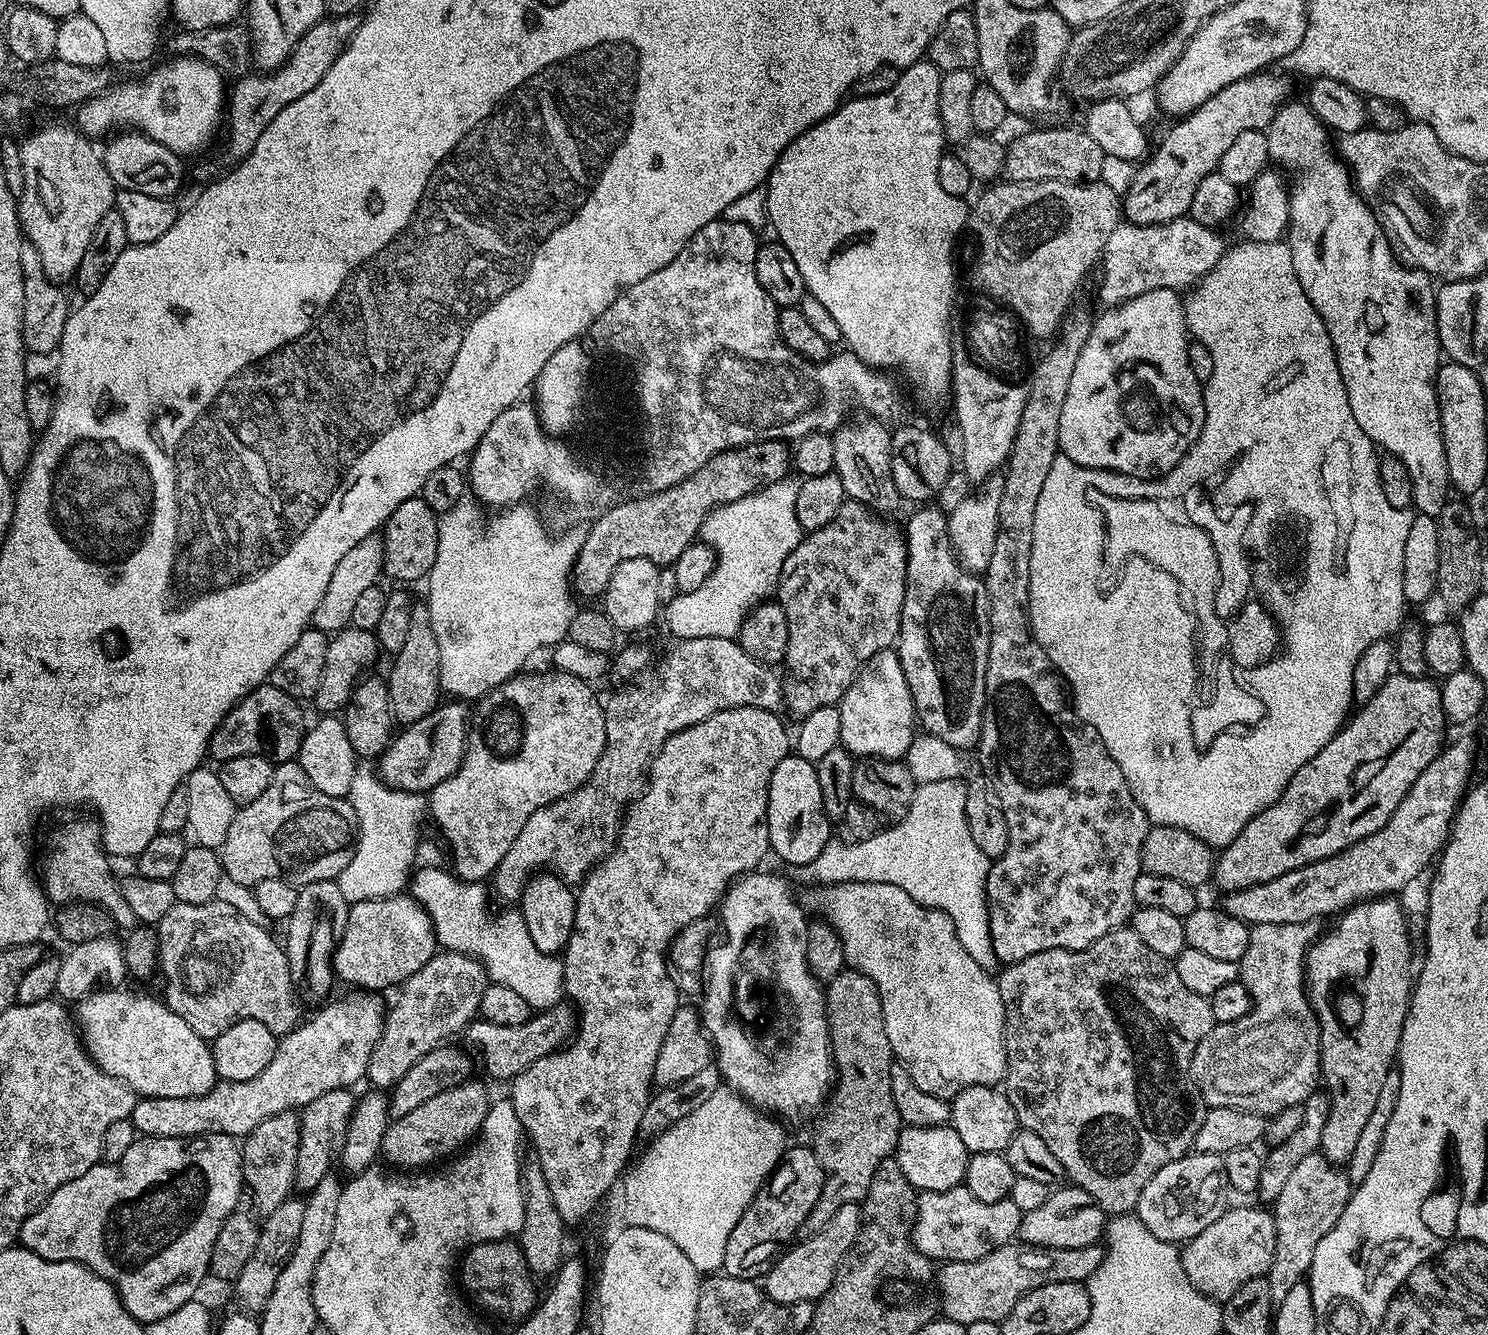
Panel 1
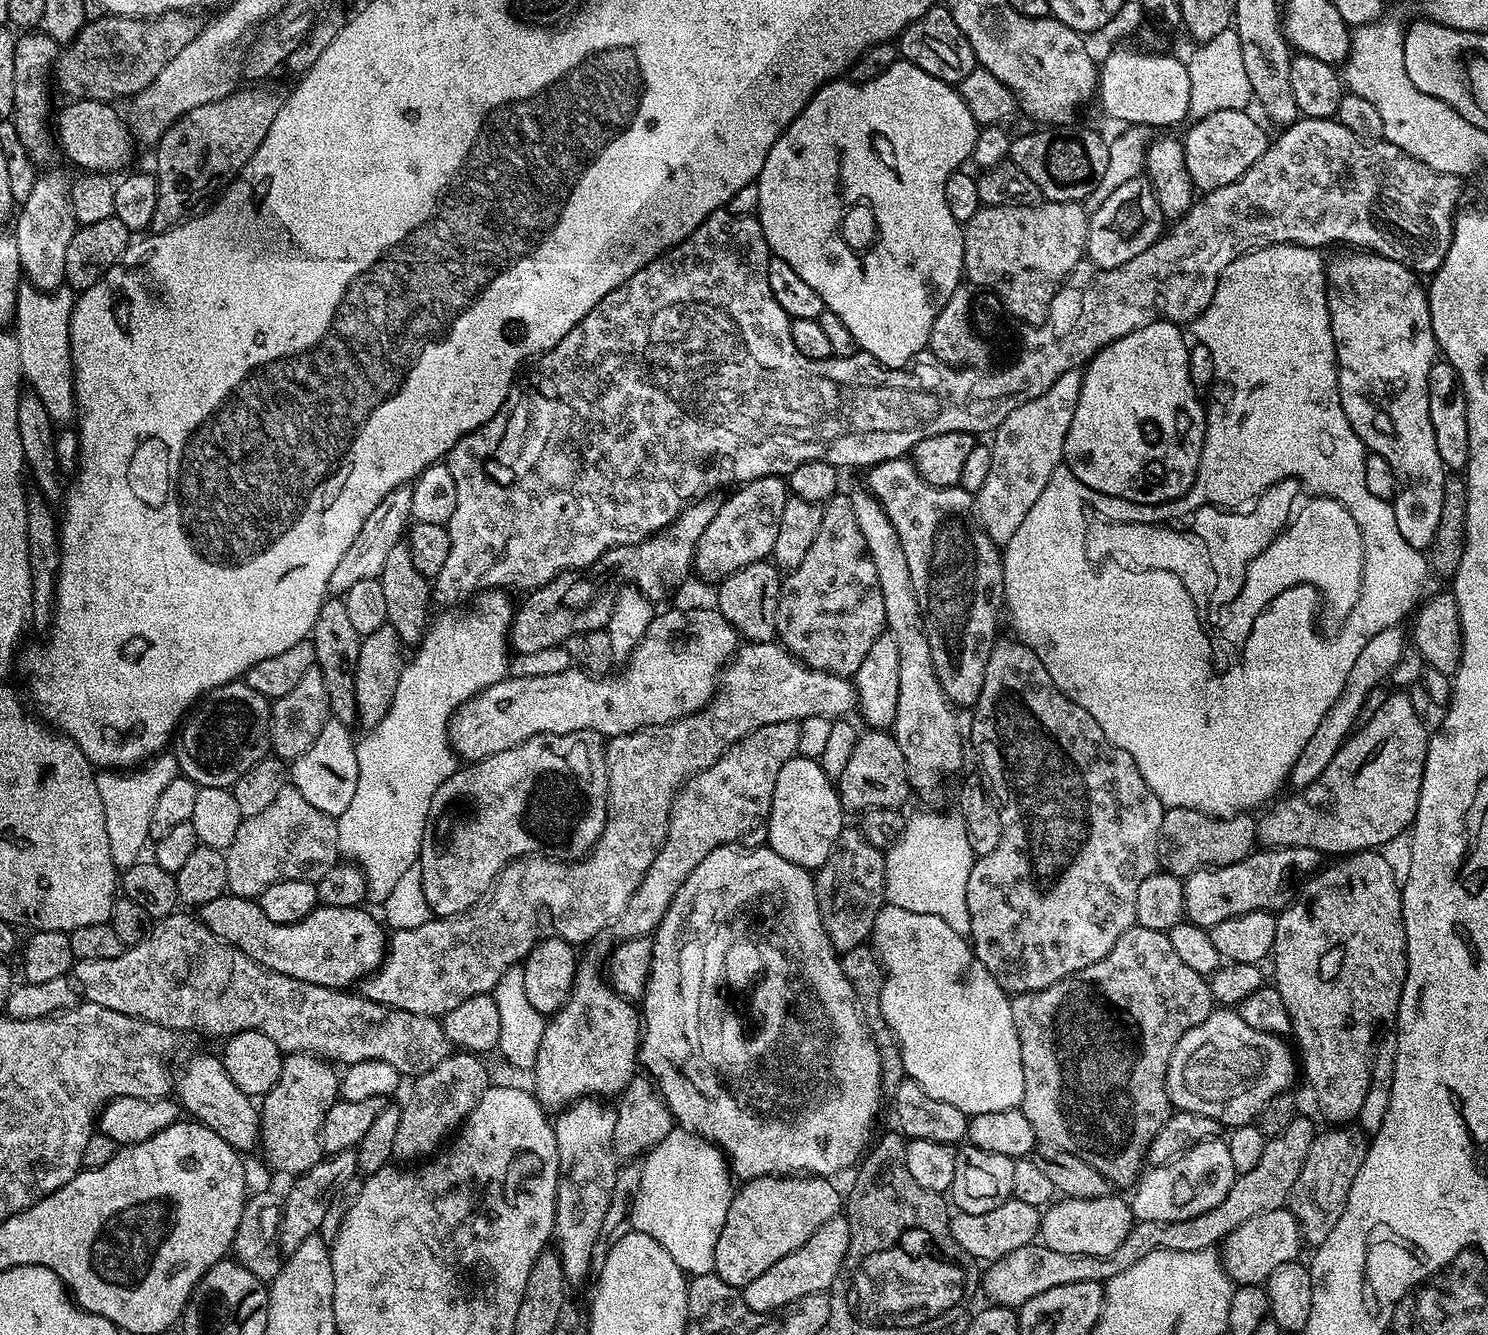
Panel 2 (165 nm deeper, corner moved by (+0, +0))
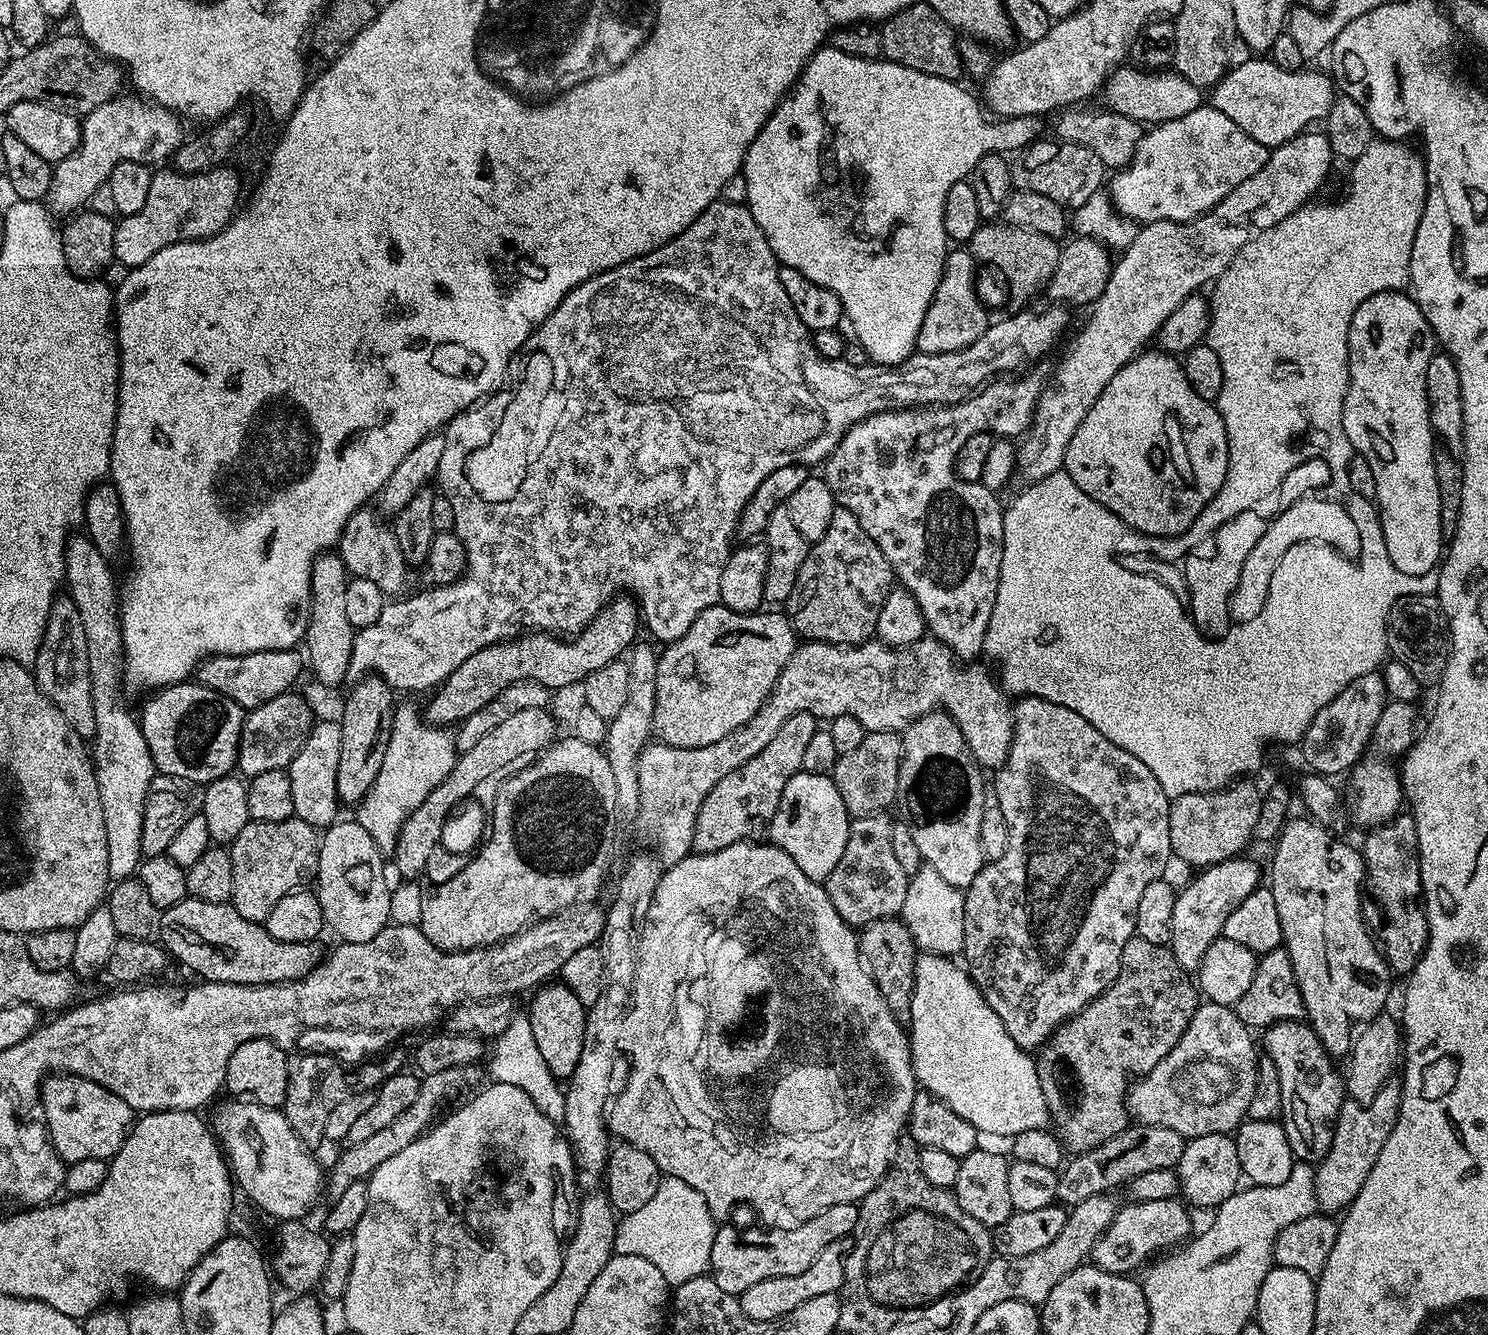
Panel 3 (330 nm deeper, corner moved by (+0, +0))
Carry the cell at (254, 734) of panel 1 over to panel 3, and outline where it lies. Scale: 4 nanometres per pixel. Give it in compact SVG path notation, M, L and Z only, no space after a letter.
M199 682L171 684L149 696L152 697L138 712L138 719L159 775L186 778L205 786L229 775L237 767L246 715L241 704Z

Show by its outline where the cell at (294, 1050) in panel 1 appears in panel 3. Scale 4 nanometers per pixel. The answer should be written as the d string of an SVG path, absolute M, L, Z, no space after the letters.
M71 1074L49 1075L43 1081L39 1103L42 1108L44 1104L43 1119L52 1146L68 1166L83 1159L111 1161L134 1123L134 1110L118 1094Z

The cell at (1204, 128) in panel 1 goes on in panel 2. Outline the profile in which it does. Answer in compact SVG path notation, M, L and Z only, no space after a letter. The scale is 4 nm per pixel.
M1139 176L1118 186L1098 210L1088 219L1088 236L1085 253L1093 267L1114 269L1125 265L1152 247L1163 235L1166 226L1157 196L1147 177Z

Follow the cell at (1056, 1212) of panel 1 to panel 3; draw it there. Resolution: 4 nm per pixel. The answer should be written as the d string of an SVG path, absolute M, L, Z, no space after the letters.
M1168 1198L1128 1202L1125 1208L1123 1205L1110 1222L1108 1229L1100 1235L1100 1240L1092 1250L1091 1259L1100 1266L1111 1265L1111 1260L1116 1260L1117 1269L1128 1270L1124 1268L1136 1268L1143 1260L1151 1261L1157 1254L1183 1245L1189 1239L1188 1231L1192 1228L1192 1220L1188 1217L1189 1209L1183 1203L1180 1205L1177 1202L1179 1202L1177 1199Z

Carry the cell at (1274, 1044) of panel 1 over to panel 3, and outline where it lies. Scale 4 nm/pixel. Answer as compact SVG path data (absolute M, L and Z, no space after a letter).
M1204 1002L1197 1007L1194 1018L1188 1023L1188 1028L1182 1038L1144 1076L1139 1077L1131 1085L1126 1101L1128 1111L1141 1121L1141 1125L1166 1126L1174 1130L1177 1137L1191 1138L1206 1134L1235 1133L1244 1123L1248 1115L1250 1098L1254 1098L1256 1085L1256 1070L1258 1067L1258 1052L1252 1049L1249 1029L1236 1017L1235 1011L1228 1006L1213 1006Z

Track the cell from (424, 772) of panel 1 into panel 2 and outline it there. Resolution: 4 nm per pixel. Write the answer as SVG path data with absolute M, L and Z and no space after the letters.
M715 607L672 608L661 616L660 613L653 615L642 642L638 642L620 673L617 671L615 674L593 676L591 672L582 672L573 666L565 672L547 674L546 677L507 675L477 696L471 696L454 713L448 724L448 743L461 761L475 762L494 754L502 754L502 750L510 750L535 736L595 732L601 738L611 738L685 720L702 711L716 695L722 673L738 651L736 640L738 641L736 629Z

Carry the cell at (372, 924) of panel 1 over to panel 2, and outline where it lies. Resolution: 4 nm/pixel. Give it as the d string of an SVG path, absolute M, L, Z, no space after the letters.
M225 894L214 902L199 905L198 916L209 932L217 933L221 940L242 950L242 954L271 972L344 990L355 980L357 983L372 975L384 961L385 925L364 910L360 906L320 904L313 912L306 914L302 922L279 924L270 922L270 918L262 914L255 899Z

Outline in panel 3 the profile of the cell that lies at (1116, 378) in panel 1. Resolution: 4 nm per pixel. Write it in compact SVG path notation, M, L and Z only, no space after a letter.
M1163 350L1148 351L1141 351L1128 364L1119 368L1114 374L1114 378L1110 378L1106 390L1102 390L1098 402L1094 402L1094 406L1090 406L1090 414L1086 414L1086 418L1082 418L1082 426L1078 426L1078 430L1074 430L1074 438L1070 438L1070 446L1066 446L1063 471L1068 472L1070 478L1074 478L1076 488L1089 501L1092 499L1093 505L1110 509L1114 515L1122 518L1138 532L1156 534L1161 530L1168 530L1160 528L1168 528L1171 524L1178 523L1180 516L1188 516L1187 518L1199 516L1201 510L1218 494L1228 473L1228 435L1215 403L1198 398L1198 394L1194 394L1190 382L1186 382L1181 361L1175 355Z

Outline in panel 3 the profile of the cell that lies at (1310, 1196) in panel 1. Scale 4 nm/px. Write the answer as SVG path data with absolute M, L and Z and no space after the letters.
M1389 1082L1382 1086L1382 1090L1378 1090L1376 1097L1363 1106L1356 1106L1353 1112L1342 1110L1336 1115L1331 1127L1332 1145L1328 1147L1324 1159L1314 1168L1316 1203L1321 1213L1336 1214L1336 1211L1339 1213L1347 1209L1353 1198L1362 1190L1362 1182L1366 1182L1366 1174L1370 1174L1376 1156L1388 1136L1390 1121L1399 1108L1399 1083Z

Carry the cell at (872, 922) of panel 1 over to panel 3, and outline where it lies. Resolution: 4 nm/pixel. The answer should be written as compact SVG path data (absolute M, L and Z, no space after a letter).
M936 950L921 951L910 972L912 1001L908 1004L908 1012L912 1015L910 1043L917 1085L949 1104L954 1114L962 1114L980 1134L989 1132L992 1136L1014 1138L1026 1130L1048 1128L1050 1117L1046 1098L1042 1098L1035 1059L1018 1046L1003 1018L988 1005L987 998L980 993L983 992L981 985L973 979L971 971L963 963L955 964L951 958Z

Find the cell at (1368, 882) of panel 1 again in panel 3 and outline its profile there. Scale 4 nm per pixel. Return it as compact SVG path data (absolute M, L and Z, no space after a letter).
M1233 858L1197 871L1196 877L1176 893L1170 947L1185 970L1196 969L1210 942L1221 939L1226 918L1253 890L1261 887L1260 868L1252 860Z

